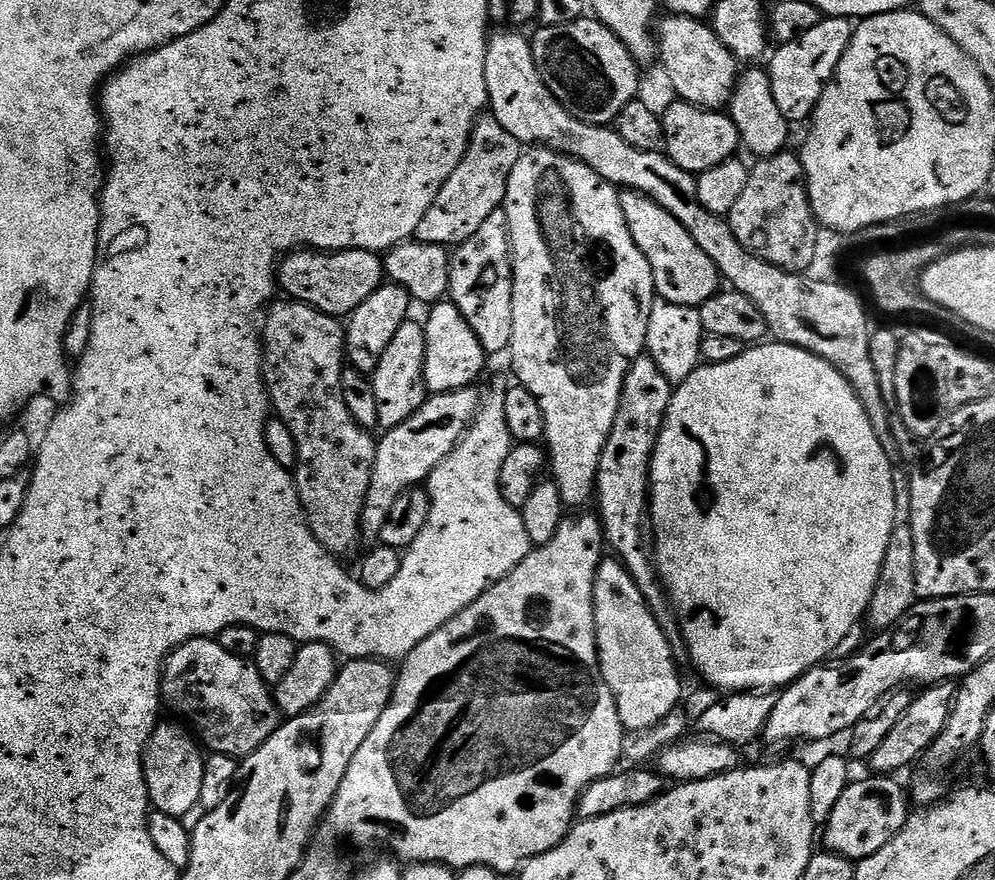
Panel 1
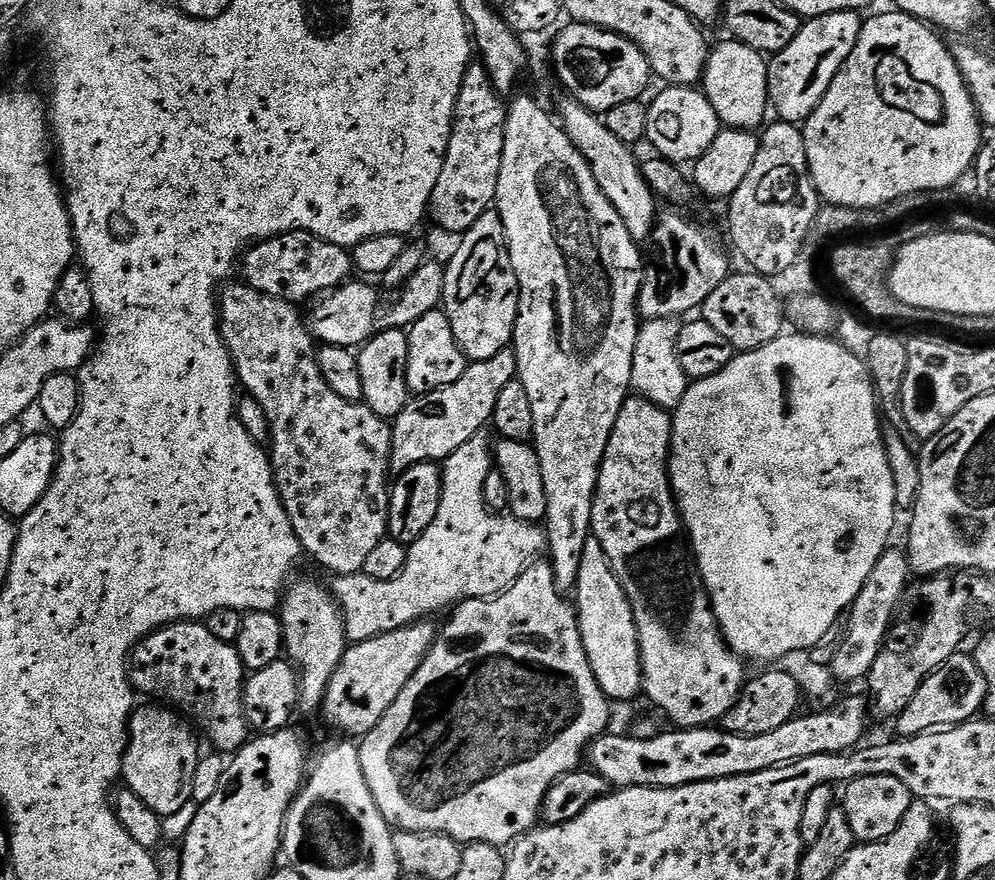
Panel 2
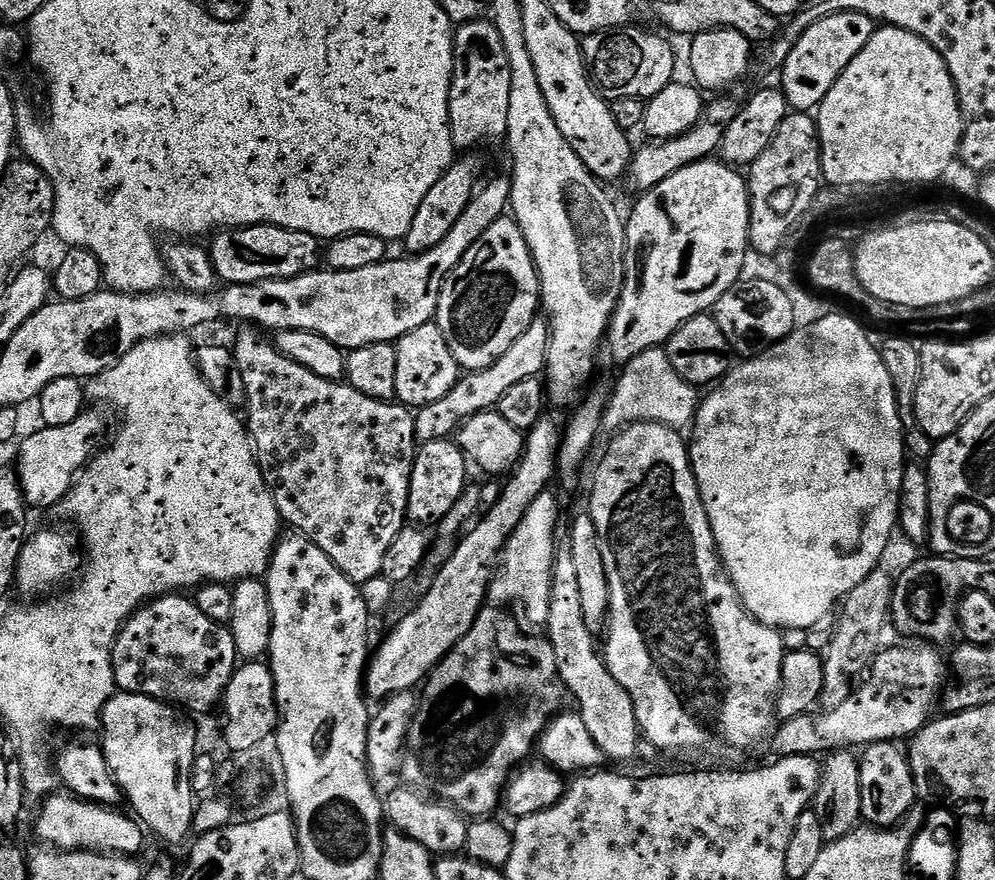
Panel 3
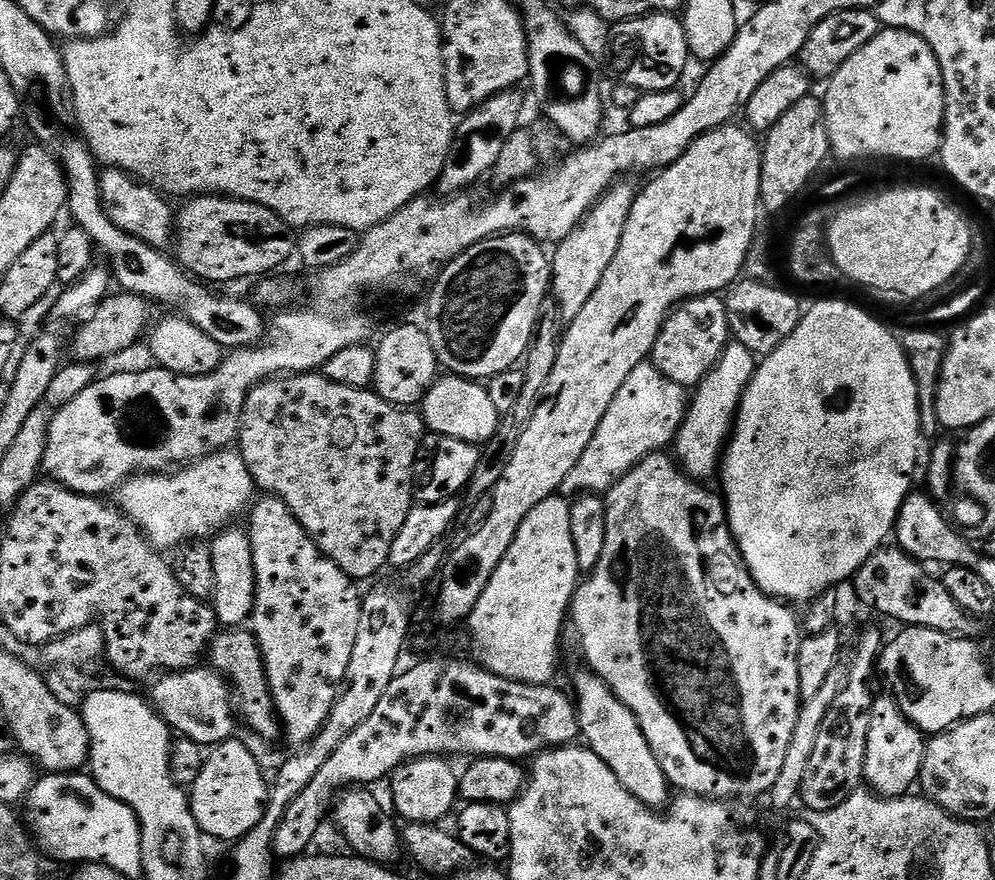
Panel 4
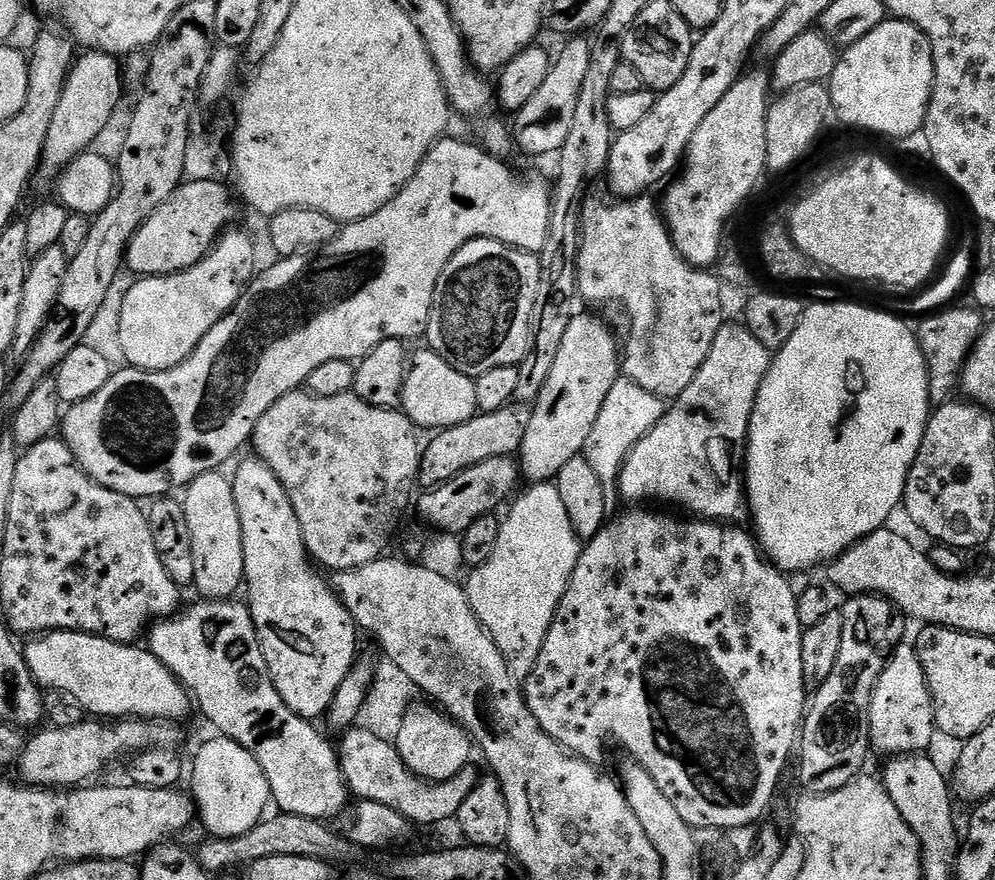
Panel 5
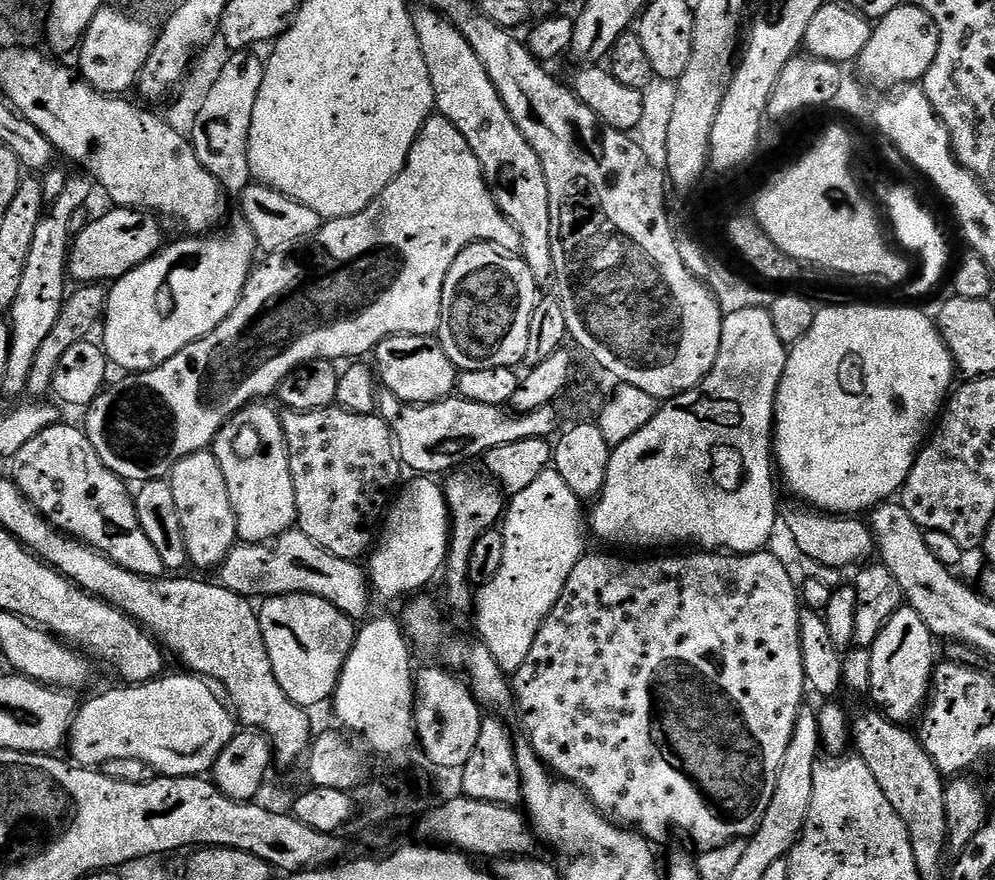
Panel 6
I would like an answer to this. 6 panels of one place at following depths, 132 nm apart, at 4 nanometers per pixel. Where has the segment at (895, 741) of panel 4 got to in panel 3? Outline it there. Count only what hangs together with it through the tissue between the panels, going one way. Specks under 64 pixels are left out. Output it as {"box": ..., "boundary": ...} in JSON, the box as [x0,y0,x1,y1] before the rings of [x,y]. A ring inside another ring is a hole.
{"box":[859,743,918,828],"boundary":[[[899,743],[869,744],[859,757],[862,774],[863,823],[878,828],[891,828],[903,821],[917,807],[918,797],[912,768],[908,764],[905,749]]]}

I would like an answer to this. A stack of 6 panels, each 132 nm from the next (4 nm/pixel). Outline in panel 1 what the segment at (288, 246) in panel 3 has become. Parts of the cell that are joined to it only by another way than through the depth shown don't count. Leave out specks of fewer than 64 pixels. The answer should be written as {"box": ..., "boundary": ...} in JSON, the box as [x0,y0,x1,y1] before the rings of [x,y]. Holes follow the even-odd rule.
{"box":[278,248,385,318],"boundary":[[[345,248],[343,250],[296,250],[285,255],[278,264],[278,288],[289,300],[297,300],[327,316],[348,318],[362,306],[370,294],[385,283],[383,259],[377,253]]]}

